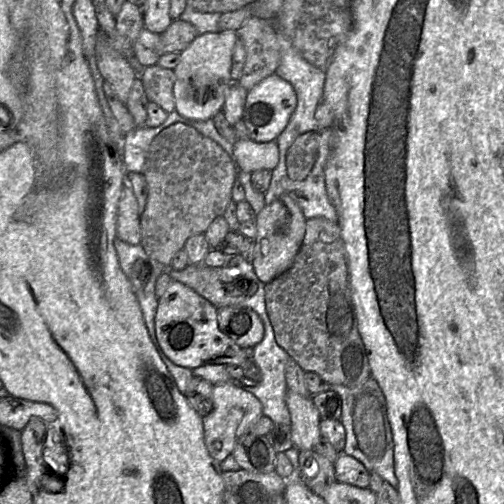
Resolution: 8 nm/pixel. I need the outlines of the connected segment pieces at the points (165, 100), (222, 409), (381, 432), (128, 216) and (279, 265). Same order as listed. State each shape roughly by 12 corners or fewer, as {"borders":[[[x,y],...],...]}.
{"borders":[[[151,65],[140,78],[149,102],[175,110],[175,74]],[[233,383],[213,386],[204,442],[219,464],[263,416]],[[370,376],[331,384],[343,452],[397,489],[386,399]],[[127,180],[118,203],[116,236],[141,242],[141,214]],[[282,194],[256,214],[252,266],[267,284],[292,266],[306,218]]]}

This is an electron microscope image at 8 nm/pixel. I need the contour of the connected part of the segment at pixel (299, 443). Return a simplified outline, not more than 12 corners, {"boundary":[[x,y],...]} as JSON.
{"boundary":[[287,390],[291,437],[299,451],[321,438],[321,418],[312,401]]}

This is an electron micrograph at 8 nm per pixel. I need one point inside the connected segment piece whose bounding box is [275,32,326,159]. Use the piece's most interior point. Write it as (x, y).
(307, 80)

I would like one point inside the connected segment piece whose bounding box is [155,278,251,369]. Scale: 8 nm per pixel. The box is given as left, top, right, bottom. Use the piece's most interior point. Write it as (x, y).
(186, 326)

